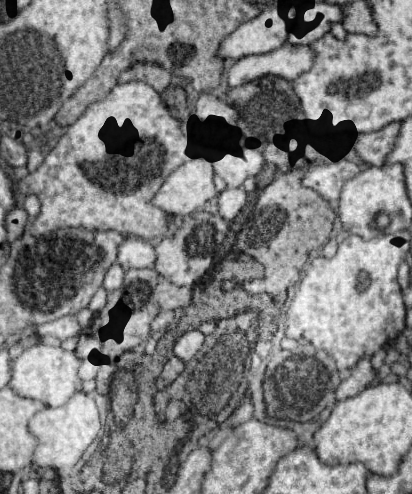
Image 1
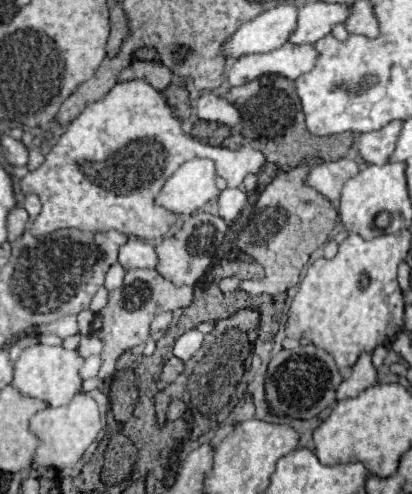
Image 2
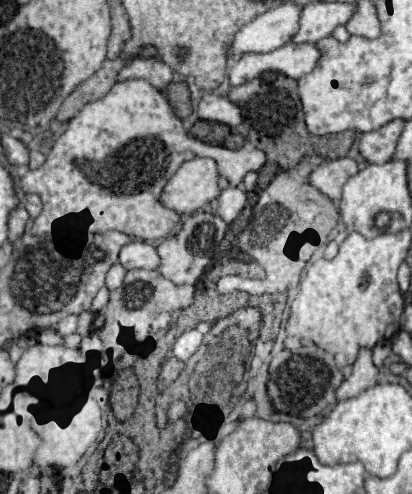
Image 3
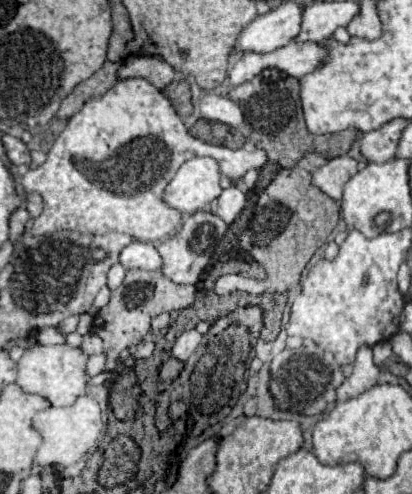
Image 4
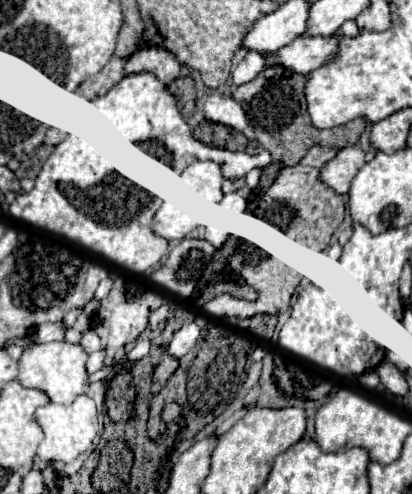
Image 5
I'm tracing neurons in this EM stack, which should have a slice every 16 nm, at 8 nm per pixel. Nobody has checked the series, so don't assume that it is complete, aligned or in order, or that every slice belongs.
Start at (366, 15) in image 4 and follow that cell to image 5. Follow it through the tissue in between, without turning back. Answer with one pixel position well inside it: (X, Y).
(376, 18)

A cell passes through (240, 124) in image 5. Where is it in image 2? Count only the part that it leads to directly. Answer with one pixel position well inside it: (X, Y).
(211, 109)

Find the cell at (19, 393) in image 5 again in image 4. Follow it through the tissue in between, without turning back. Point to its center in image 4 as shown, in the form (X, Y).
(13, 442)

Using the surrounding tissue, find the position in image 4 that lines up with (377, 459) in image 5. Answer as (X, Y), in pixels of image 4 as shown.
(372, 475)

